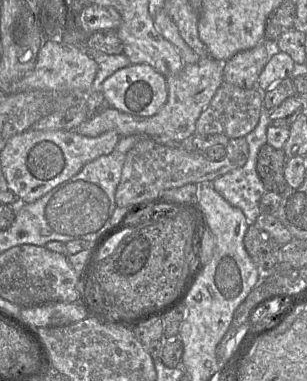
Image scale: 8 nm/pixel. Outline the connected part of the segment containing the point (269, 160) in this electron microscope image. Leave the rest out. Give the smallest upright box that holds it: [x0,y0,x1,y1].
[256,143,288,194]

